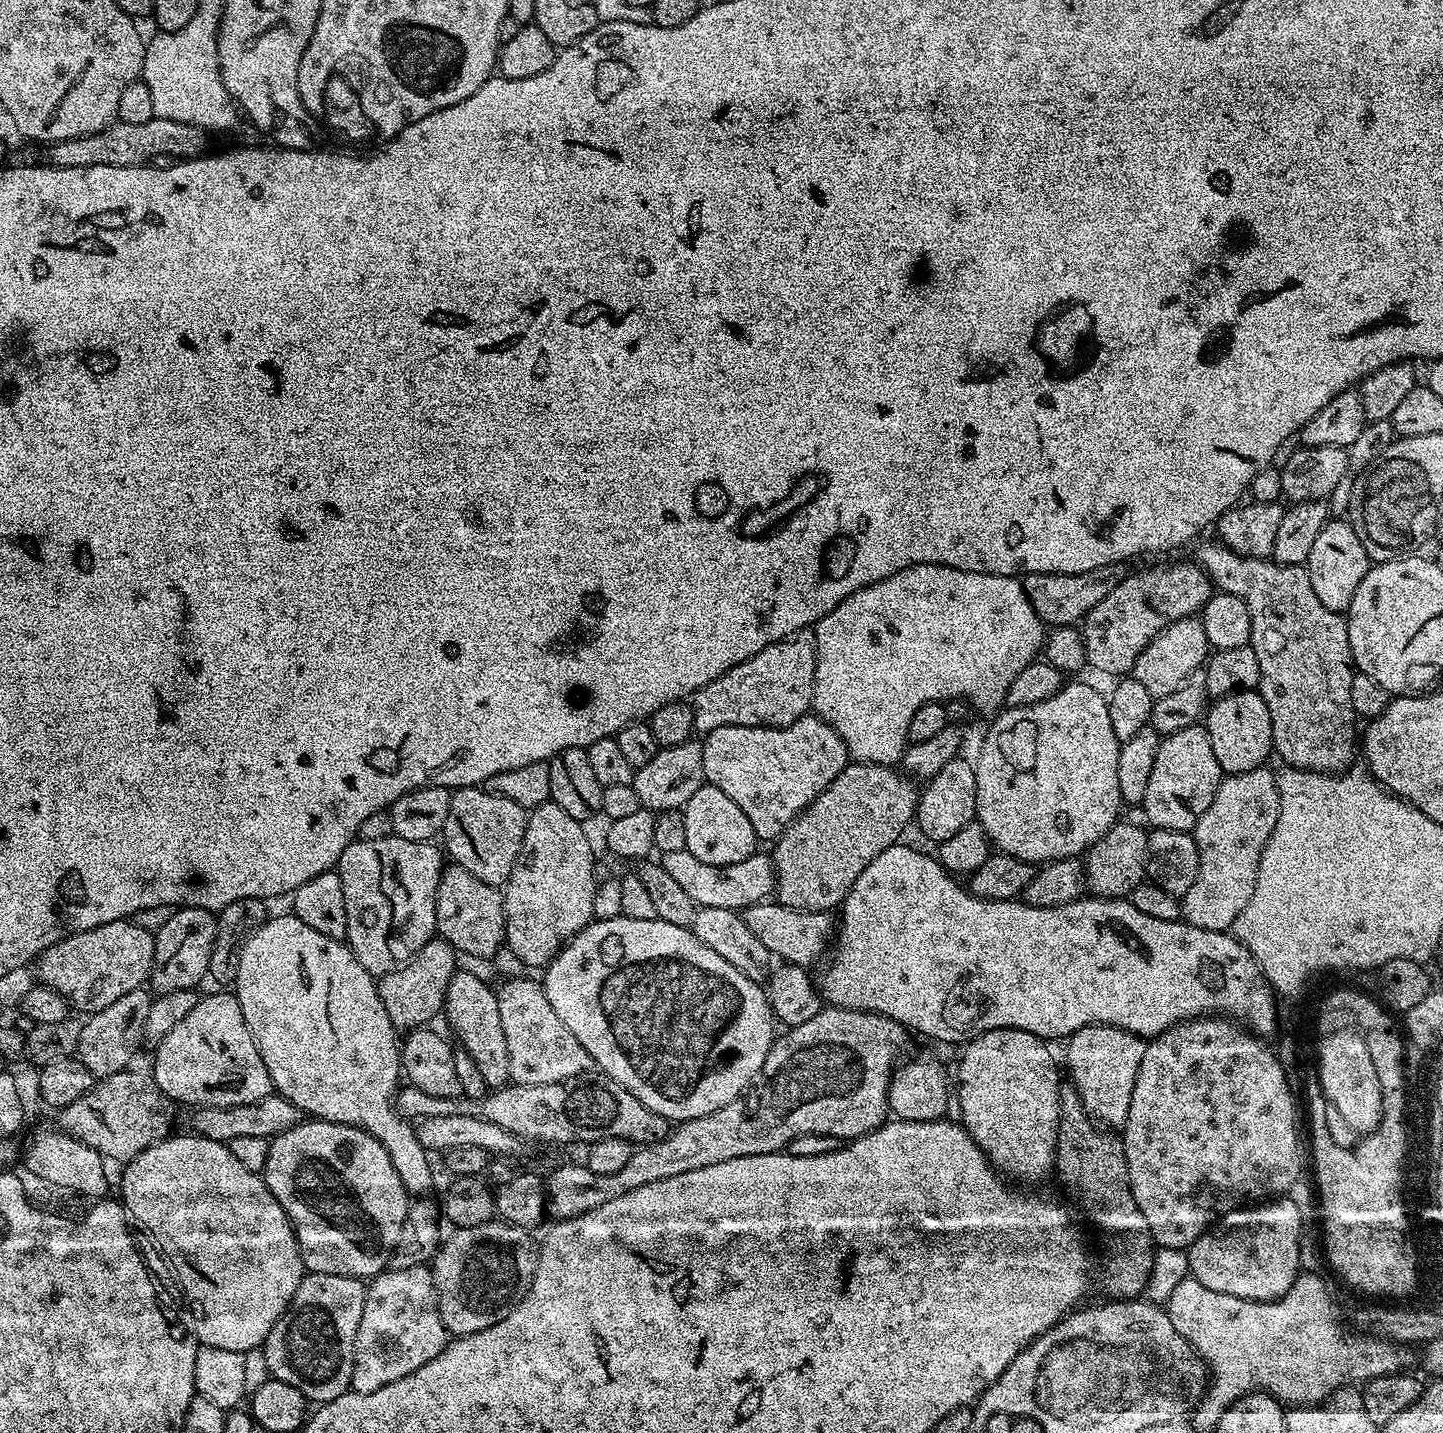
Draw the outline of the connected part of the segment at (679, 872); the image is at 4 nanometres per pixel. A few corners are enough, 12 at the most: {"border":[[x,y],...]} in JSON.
{"border":[[687,848],[666,871],[700,908],[730,911],[776,891],[771,855],[719,868]]}

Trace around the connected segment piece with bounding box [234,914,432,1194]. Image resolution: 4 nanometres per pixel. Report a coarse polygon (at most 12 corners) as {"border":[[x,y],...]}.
{"border":[[291,914],[234,995],[273,1089],[363,1128],[410,1194],[398,1029],[347,943]]}

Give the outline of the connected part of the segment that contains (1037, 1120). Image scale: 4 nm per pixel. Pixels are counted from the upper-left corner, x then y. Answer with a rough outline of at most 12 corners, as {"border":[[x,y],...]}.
{"border":[[995,1028],[954,1089],[989,1164],[1054,1172],[1062,1072],[1047,1043]]}

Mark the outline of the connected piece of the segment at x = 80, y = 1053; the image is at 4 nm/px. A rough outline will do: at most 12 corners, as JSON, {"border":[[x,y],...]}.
{"border":[[141,986],[83,1021],[76,1056],[118,1074],[145,1043],[153,993]]}

